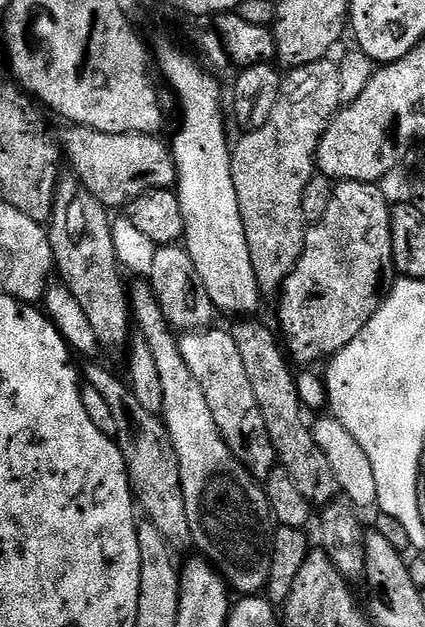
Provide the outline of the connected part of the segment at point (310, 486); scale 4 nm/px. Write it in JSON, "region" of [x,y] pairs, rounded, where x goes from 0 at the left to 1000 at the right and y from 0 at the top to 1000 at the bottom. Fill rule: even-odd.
{"region":[[[595,507],[569,509],[565,514],[551,515],[558,518],[546,518],[544,528],[553,539],[553,552],[562,552],[562,565],[572,569],[572,584],[581,584],[581,596],[591,603],[591,616],[600,622],[600,635],[609,641],[609,654],[619,654],[619,673],[628,673],[628,692],[640,699],[652,719],[652,738],[687,762],[704,780],[704,788],[713,788],[713,794],[722,794],[722,801],[732,807],[781,804],[798,791],[793,764],[779,750],[779,737],[769,737],[769,724],[760,724],[760,718],[751,718],[751,705],[741,705],[729,671],[718,671],[722,657],[699,627],[699,600],[694,593],[687,593],[692,589],[647,530],[647,537],[642,537],[638,525],[621,523],[600,512],[602,509]]]}

